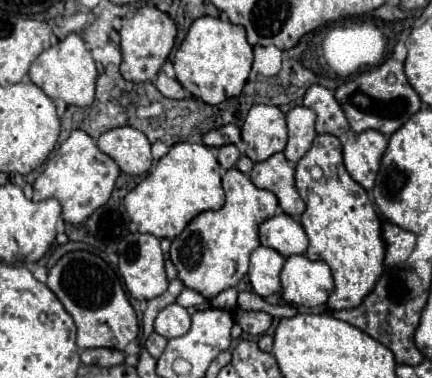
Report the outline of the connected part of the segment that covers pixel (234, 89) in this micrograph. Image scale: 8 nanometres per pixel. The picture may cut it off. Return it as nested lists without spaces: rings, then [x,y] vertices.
[[[218,17],[196,19],[176,51],[174,69],[176,81],[208,105],[218,105],[230,97],[238,97],[252,69],[252,45],[246,39],[244,27],[226,23]]]

